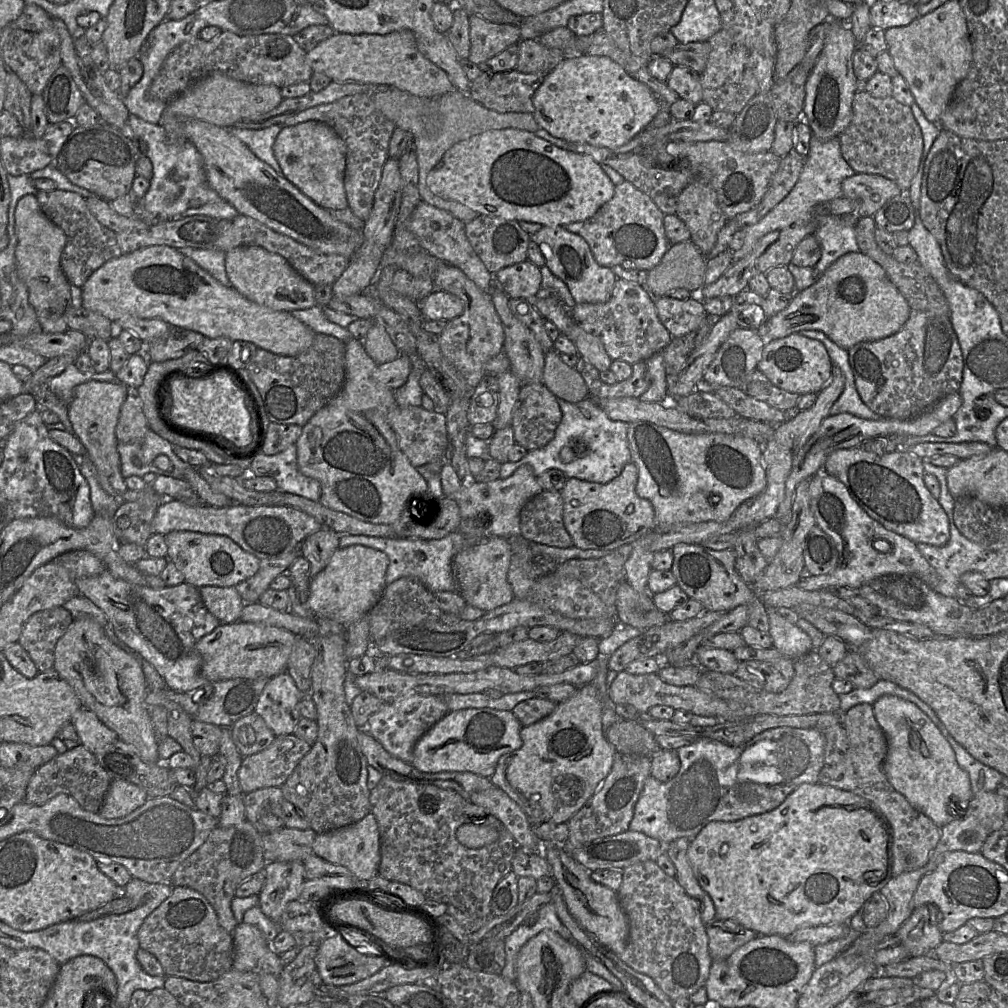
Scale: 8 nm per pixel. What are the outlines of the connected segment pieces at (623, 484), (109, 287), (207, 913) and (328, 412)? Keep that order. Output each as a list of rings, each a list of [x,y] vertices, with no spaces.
[[[632,461],[623,468],[619,476],[605,484],[567,478],[561,490],[563,522],[574,546],[583,550],[610,552],[652,531],[654,508],[650,501],[637,495],[637,479],[638,469]]]
[[[153,245],[108,260],[82,286],[82,307],[98,312],[113,323],[124,317],[160,319],[172,327],[203,334],[206,338],[248,341],[281,356],[296,356],[313,343],[315,332],[291,312],[274,311],[250,301],[232,286],[224,286],[192,259],[168,245]]]
[[[174,887],[172,895],[145,919],[138,931],[138,938],[140,948],[160,962],[165,977],[209,982],[232,968],[232,934],[219,924],[209,901],[189,887]]]
[[[353,337],[345,344],[344,384],[339,393],[302,427],[296,442],[298,469],[303,475],[319,481],[319,502],[325,507],[364,522],[392,525],[412,496],[428,491],[428,483],[398,447],[397,436],[388,422],[388,414],[396,406],[394,391],[372,379],[378,364],[367,354],[362,340]]]

